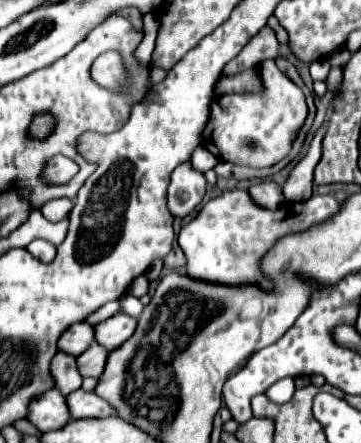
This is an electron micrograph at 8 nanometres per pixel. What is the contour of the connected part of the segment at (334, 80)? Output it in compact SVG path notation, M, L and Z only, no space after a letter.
M331 67L327 79L325 79L325 85L329 91L333 91L333 95L337 97L339 95L339 89L341 89L341 81L343 81L343 73L341 73L341 67Z

